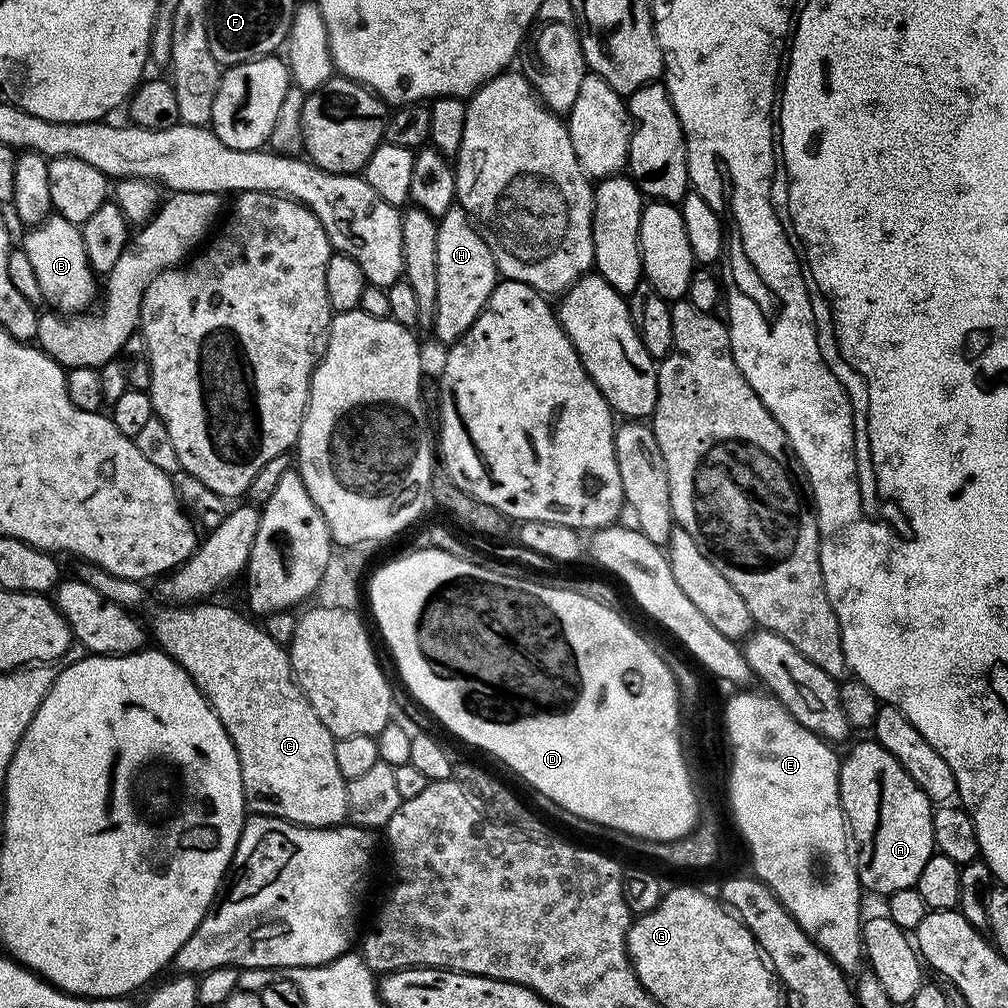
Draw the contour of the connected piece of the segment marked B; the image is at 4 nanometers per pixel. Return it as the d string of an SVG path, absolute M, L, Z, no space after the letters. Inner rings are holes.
M52 214L43 224L29 227L25 232L28 233L22 247L26 258L30 258L30 266L34 266L34 278L38 278L39 299L44 299L49 309L60 314L80 314L91 309L98 296L98 280L88 264L81 229Z

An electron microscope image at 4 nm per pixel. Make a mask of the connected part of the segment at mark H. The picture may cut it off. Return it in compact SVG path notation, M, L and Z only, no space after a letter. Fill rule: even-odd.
M450 210L439 217L436 225L436 311L434 313L435 339L455 342L476 321L490 294L496 289L496 256L471 224L469 213Z

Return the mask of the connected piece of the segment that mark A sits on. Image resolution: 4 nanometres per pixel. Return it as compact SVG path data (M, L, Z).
M869 742L869 744L853 743L856 760L866 762L878 762L878 768L884 768L886 776L886 796L882 810L876 812L876 830L850 830L850 832L870 832L872 846L870 850L876 850L876 858L870 858L868 862L856 862L856 873L860 879L861 889L872 892L881 892L881 897L887 898L891 892L915 888L926 862L934 854L936 843L934 842L934 826L932 814L933 801L917 786L906 774L906 770L897 762L881 744Z

